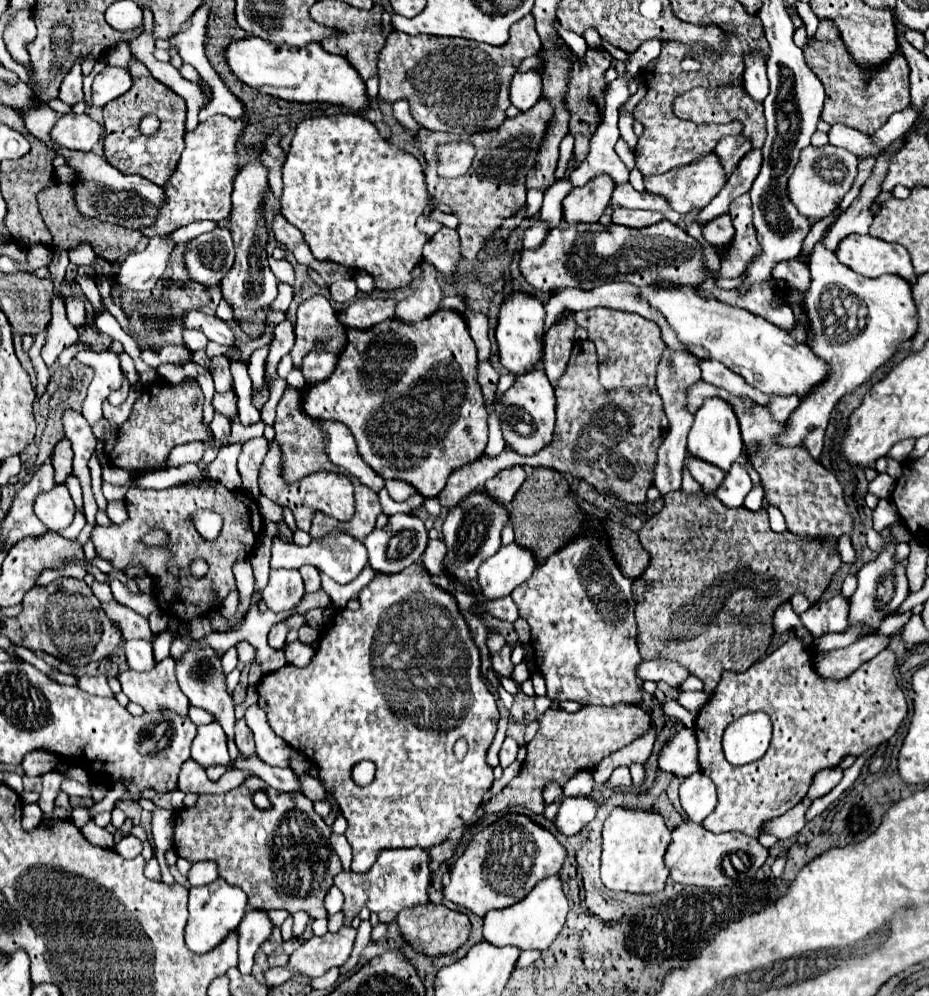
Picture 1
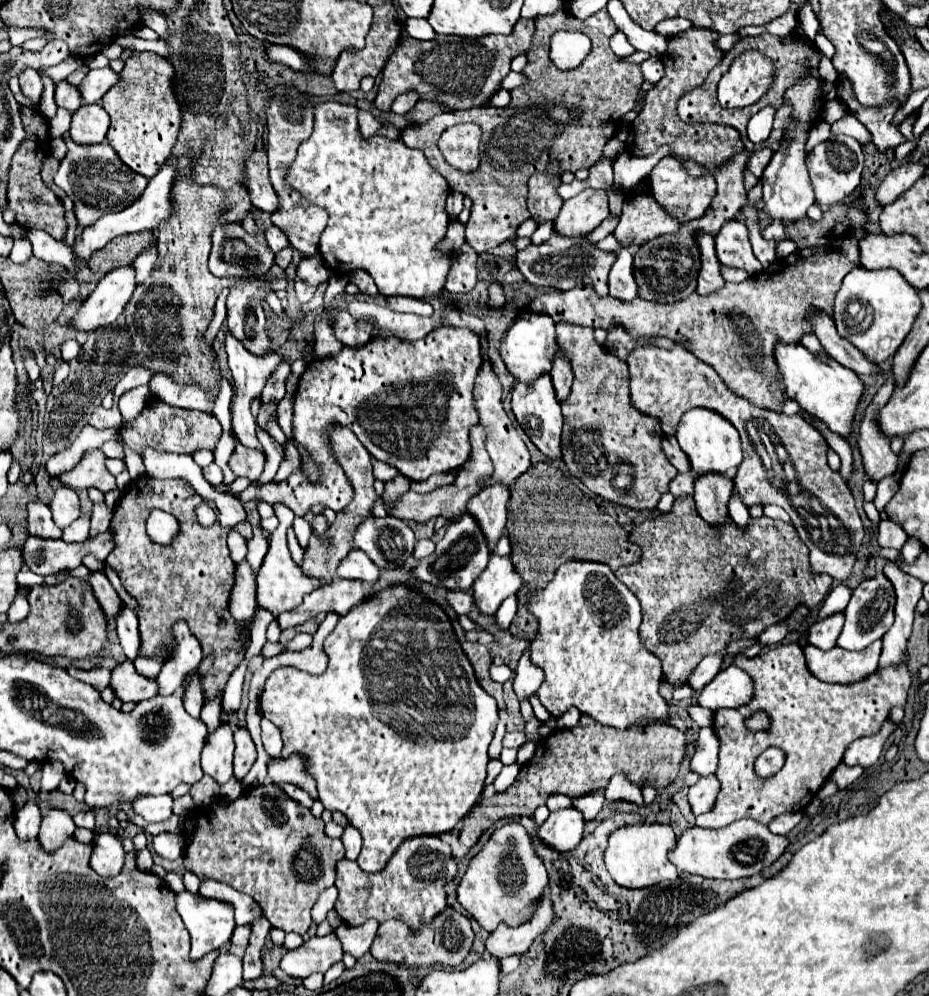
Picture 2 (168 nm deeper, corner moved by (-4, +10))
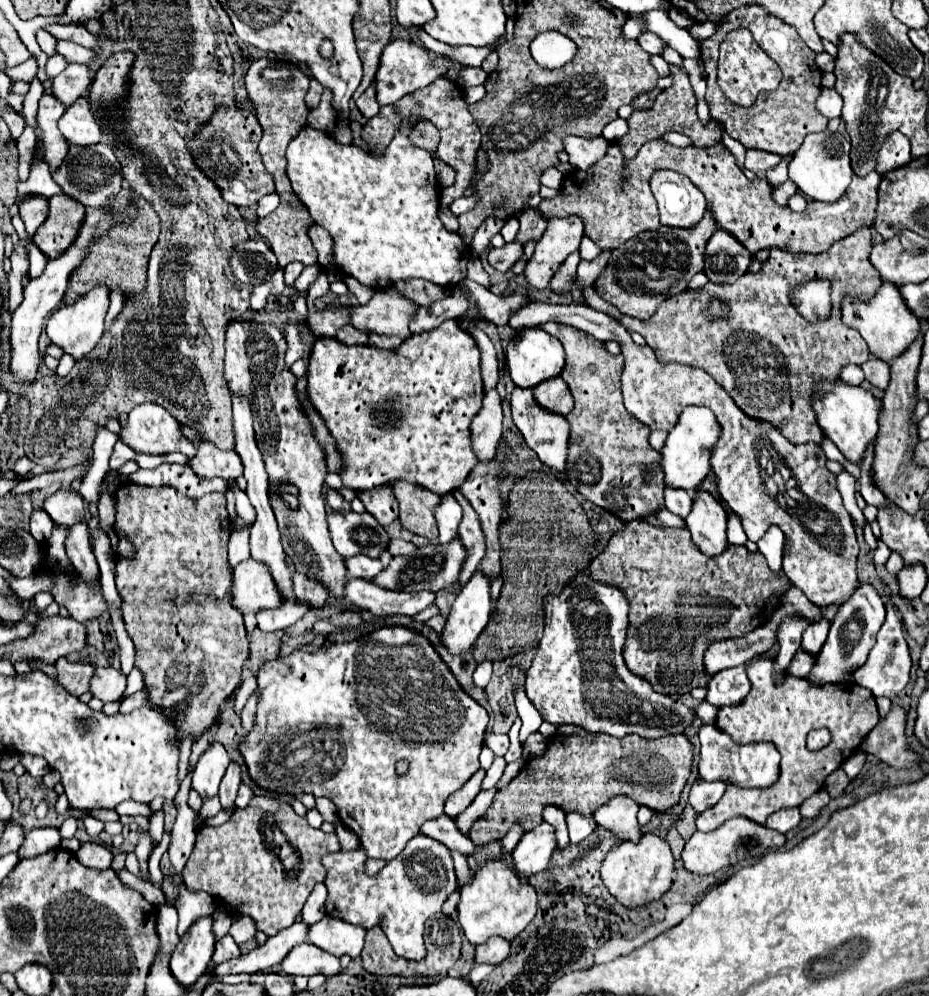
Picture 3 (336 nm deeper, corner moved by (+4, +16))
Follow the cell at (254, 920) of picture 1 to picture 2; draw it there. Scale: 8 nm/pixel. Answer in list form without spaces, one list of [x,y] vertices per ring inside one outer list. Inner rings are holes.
[[[251,924],[237,926],[237,928],[235,928],[235,932],[233,932],[233,938],[231,938],[229,952],[231,952],[231,954],[235,954],[237,958],[243,958],[245,948],[249,946],[249,936],[251,936]]]

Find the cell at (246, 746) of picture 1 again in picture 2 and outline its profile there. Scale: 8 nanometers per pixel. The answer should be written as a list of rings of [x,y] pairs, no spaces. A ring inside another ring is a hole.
[[[245,726],[237,728],[235,730],[235,764],[233,764],[235,776],[243,778],[249,772],[249,768],[253,766],[255,758],[257,758],[257,750],[255,750],[255,742],[253,742],[249,730]]]

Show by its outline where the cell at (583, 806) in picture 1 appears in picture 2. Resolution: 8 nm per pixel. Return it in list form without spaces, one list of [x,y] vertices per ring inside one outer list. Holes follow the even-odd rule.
[[[569,806],[549,814],[549,818],[539,828],[539,838],[551,848],[567,852],[579,844],[579,840],[583,838],[583,828],[585,828],[585,818],[581,810]]]

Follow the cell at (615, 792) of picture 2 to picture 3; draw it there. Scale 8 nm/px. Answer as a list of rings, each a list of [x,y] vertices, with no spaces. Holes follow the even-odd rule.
[[[617,796],[595,812],[595,822],[607,832],[611,832],[617,840],[635,842],[639,840],[639,836],[643,836],[637,824],[637,812],[639,806],[631,798]]]

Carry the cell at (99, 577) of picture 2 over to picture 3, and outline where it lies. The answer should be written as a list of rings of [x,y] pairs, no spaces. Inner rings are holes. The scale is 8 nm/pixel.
[[[75,524],[67,530],[67,540],[65,540],[65,550],[67,556],[71,558],[73,566],[81,572],[81,576],[91,582],[99,578],[99,568],[89,544],[89,532],[87,532],[87,524]]]

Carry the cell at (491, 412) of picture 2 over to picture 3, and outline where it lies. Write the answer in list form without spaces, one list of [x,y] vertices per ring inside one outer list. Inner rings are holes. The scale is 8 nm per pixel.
[[[497,456],[489,462],[479,462],[475,466],[475,470],[463,480],[463,484],[459,486],[459,490],[465,494],[465,498],[471,502],[471,506],[475,508],[475,512],[479,514],[479,522],[481,522],[481,528],[483,528],[483,534],[485,534],[485,546],[487,546],[487,552],[485,552],[485,558],[481,560],[481,566],[479,570],[489,578],[497,578],[501,574],[501,566],[499,566],[499,514],[501,514],[501,498],[499,498],[499,472],[501,472],[501,464],[503,464],[503,456]]]

